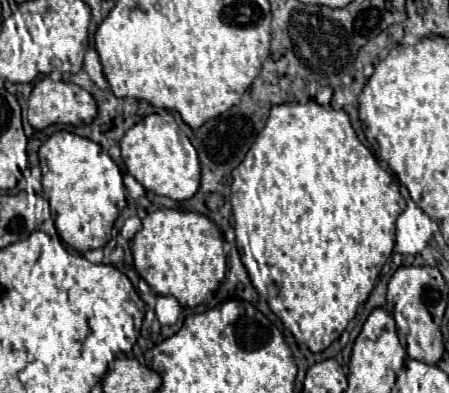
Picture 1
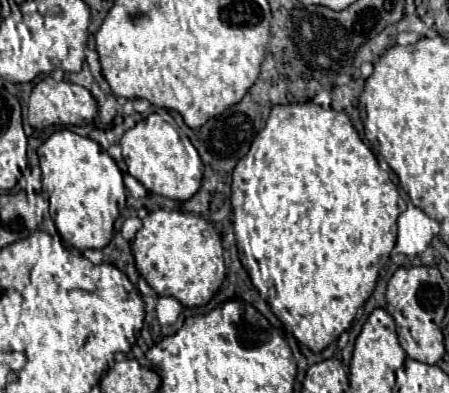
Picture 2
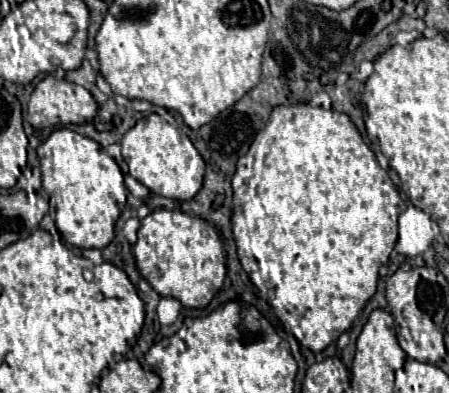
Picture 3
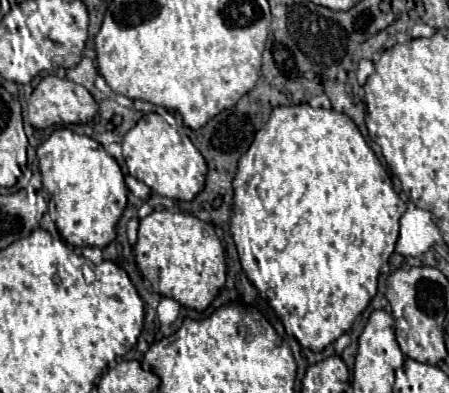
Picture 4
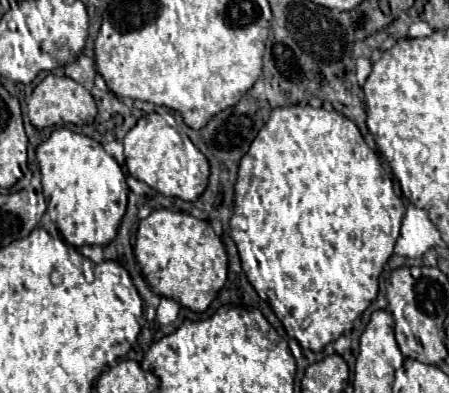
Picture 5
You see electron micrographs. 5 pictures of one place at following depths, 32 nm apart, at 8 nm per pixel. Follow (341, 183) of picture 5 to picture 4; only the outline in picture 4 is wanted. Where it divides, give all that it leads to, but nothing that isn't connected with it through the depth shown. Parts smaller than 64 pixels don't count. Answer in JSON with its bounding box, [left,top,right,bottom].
[230,104,406,352]

